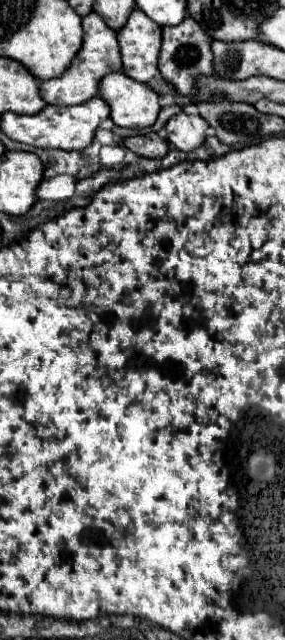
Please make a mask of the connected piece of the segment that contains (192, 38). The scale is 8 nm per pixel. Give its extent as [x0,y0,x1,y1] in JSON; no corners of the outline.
[158,18,214,98]

